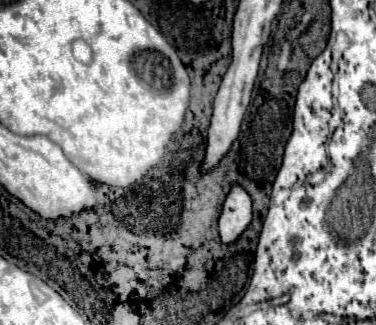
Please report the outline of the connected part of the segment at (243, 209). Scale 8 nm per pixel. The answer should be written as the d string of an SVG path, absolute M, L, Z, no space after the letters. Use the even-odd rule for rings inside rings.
M233 185L225 195L217 223L221 241L233 243L247 229L249 223L251 223L251 197L243 187Z

